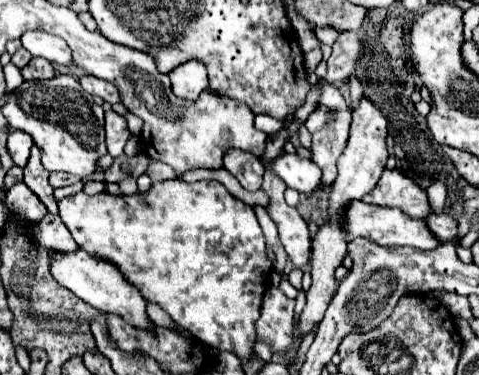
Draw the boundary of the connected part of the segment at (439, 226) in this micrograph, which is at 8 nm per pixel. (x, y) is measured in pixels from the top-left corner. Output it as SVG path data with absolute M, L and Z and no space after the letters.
M441 213L441 215L429 215L425 221L439 241L451 241L453 237L457 237L457 221L453 217Z

